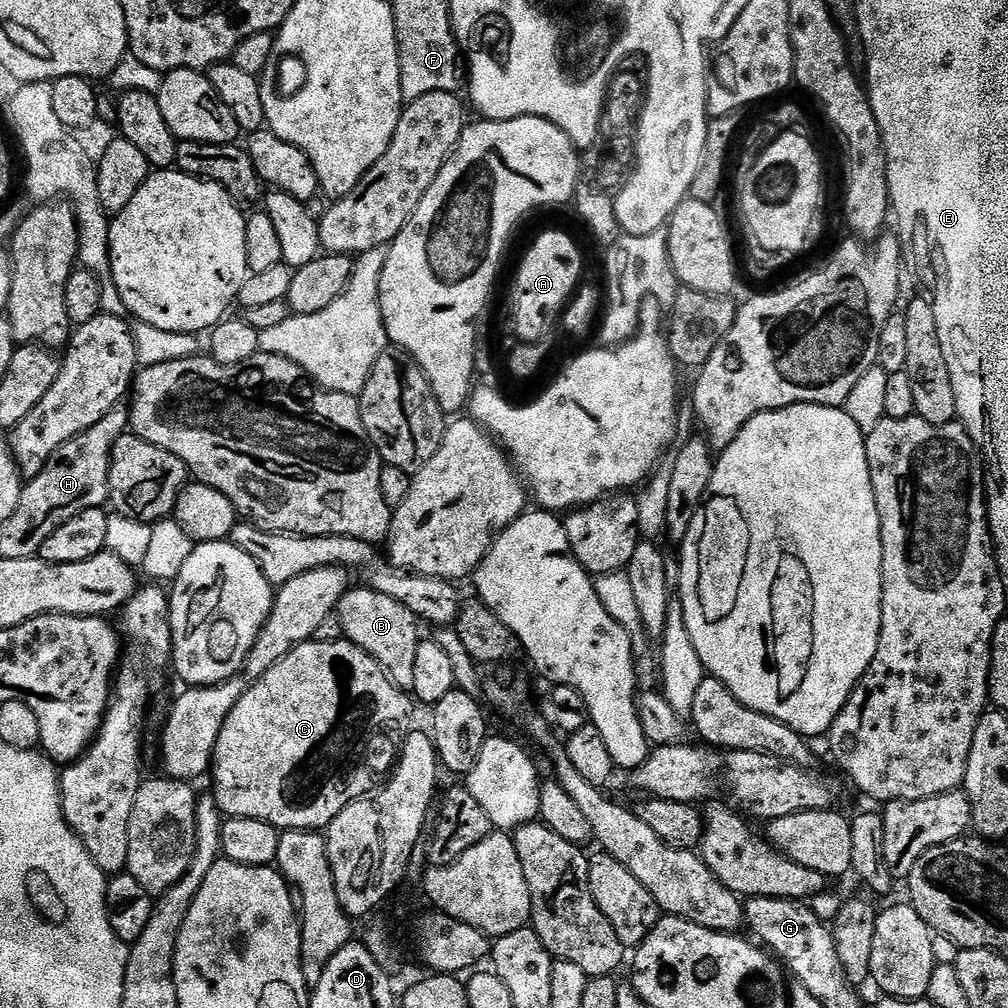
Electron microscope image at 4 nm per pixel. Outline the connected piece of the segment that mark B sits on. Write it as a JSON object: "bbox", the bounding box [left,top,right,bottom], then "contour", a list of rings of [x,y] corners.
{"bbox":[334,586,422,689],"contour":[[[352,586],[338,602],[334,614],[340,619],[343,639],[370,654],[370,658],[374,658],[374,662],[384,668],[384,673],[396,687],[411,689],[414,682],[414,657],[422,639],[421,625],[413,612],[406,610],[402,602],[394,602],[394,598],[386,598],[386,594],[375,592],[373,588]]]}

